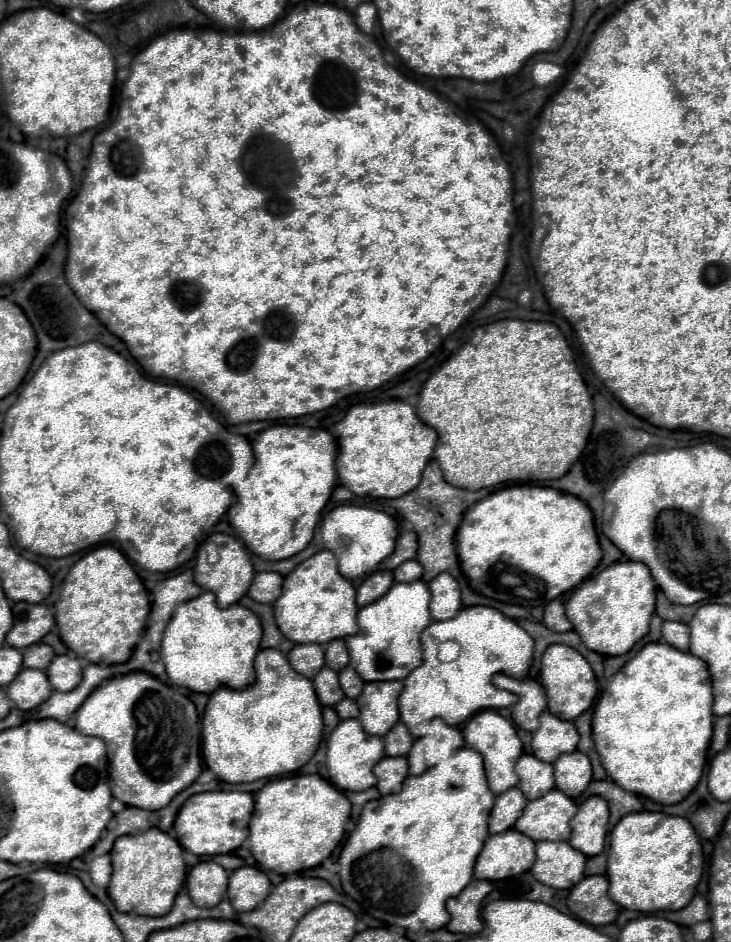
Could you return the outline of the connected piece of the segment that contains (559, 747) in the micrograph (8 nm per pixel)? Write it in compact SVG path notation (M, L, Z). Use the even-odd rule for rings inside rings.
M543 711L539 717L541 725L533 733L533 755L541 761L555 763L555 759L563 753L571 753L577 749L579 733L571 721L563 721L549 711Z

